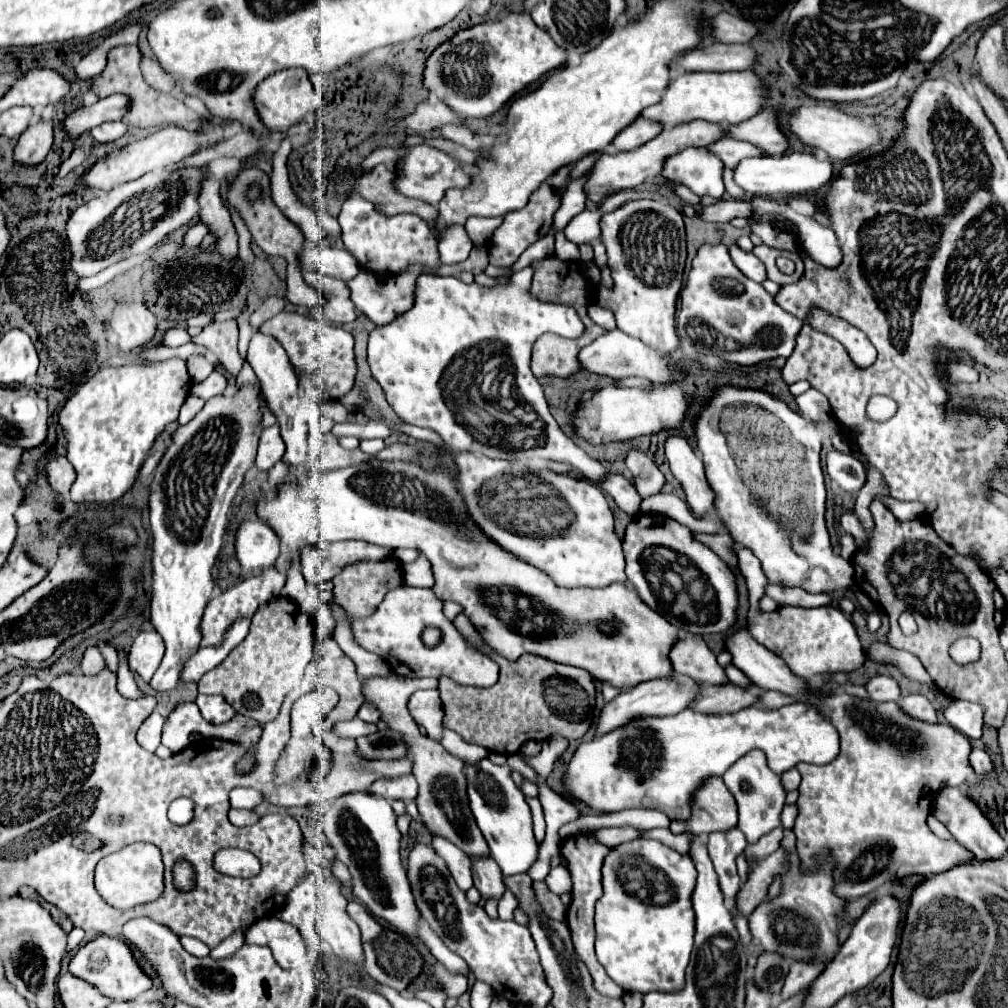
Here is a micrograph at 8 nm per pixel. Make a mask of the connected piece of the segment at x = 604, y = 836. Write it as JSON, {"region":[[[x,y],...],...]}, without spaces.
{"region":[[[629,825],[627,827],[611,827],[611,829],[595,831],[595,839],[605,843],[607,847],[615,847],[615,845],[639,839],[641,835],[643,835],[641,829],[635,829],[635,827],[629,827]]]}

